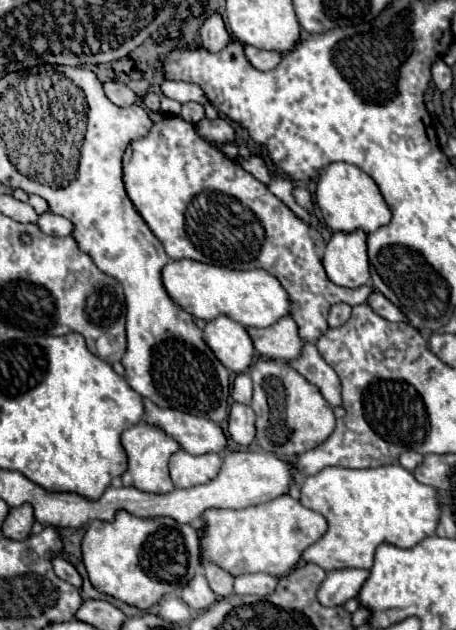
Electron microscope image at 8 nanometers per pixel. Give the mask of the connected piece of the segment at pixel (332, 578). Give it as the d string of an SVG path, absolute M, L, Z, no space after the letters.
M342 569L342 571L330 571L320 583L316 597L320 603L326 607L336 607L342 605L344 601L352 599L358 595L362 583L366 581L368 571L364 569Z

